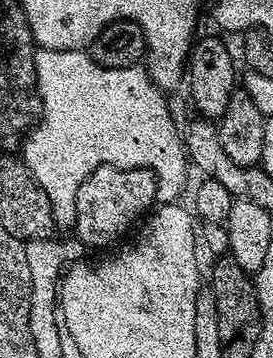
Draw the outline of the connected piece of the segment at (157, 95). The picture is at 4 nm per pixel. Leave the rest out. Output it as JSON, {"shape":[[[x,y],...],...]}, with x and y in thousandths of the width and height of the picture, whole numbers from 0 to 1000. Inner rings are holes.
{"shape":[[[333,173],[315,196],[293,184],[293,201],[293,218],[212,223],[249,251],[161,251],[161,296],[176,296],[161,352],[147,352],[132,374],[99,374],[81,399],[81,450],[154,534],[179,547],[209,634],[260,634],[275,623],[286,525],[363,464],[418,464],[432,475],[546,475],[571,497],[575,556],[601,570],[641,567],[659,528],[689,508],[696,455],[663,366],[645,366],[645,341],[615,310],[615,285],[601,277],[612,271],[557,226],[538,193],[480,184],[443,196],[377,196]]]}

